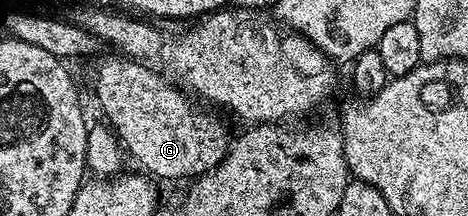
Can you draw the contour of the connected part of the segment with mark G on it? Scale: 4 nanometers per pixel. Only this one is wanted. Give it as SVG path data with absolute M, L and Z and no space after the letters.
M124 55L109 56L113 57L100 58L93 89L102 111L109 116L108 128L116 133L124 152L128 156L130 153L146 174L157 179L166 177L169 181L180 177L192 179L211 171L225 158L231 132L216 117L216 112L205 114L190 94L170 83L157 70Z

